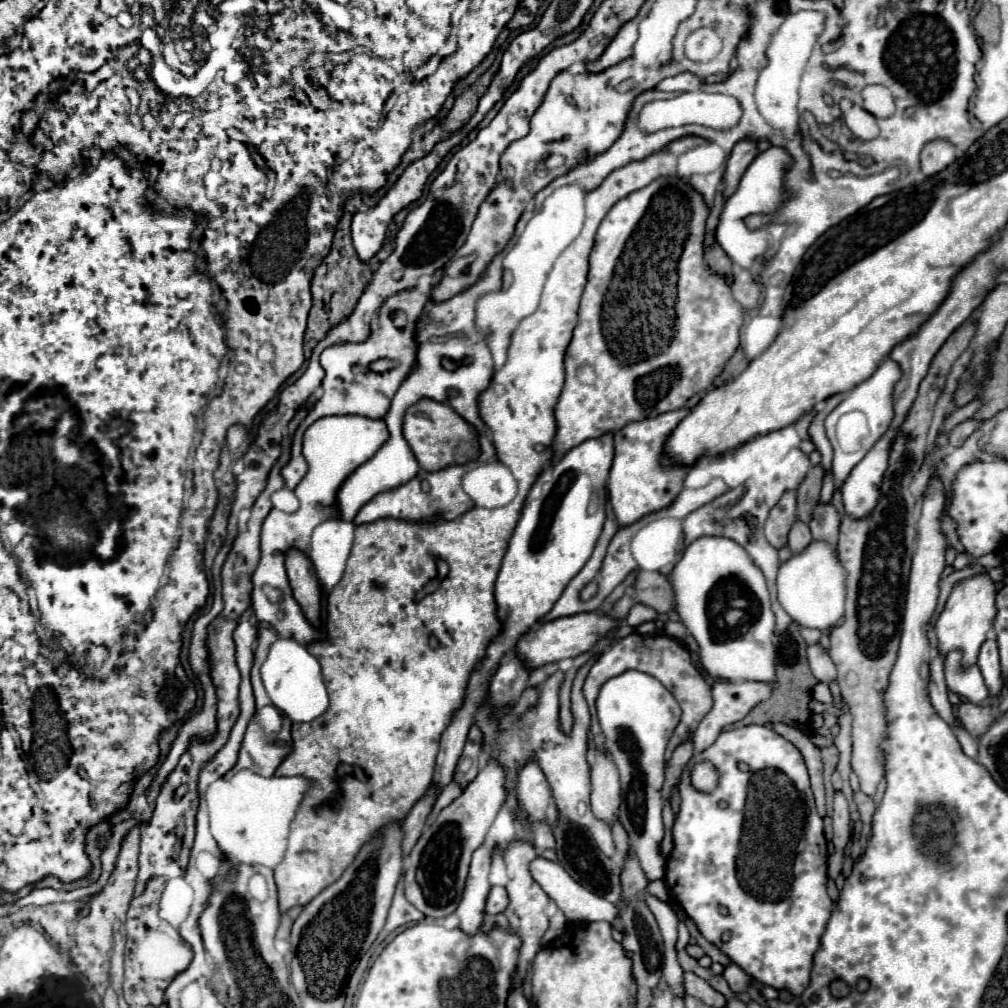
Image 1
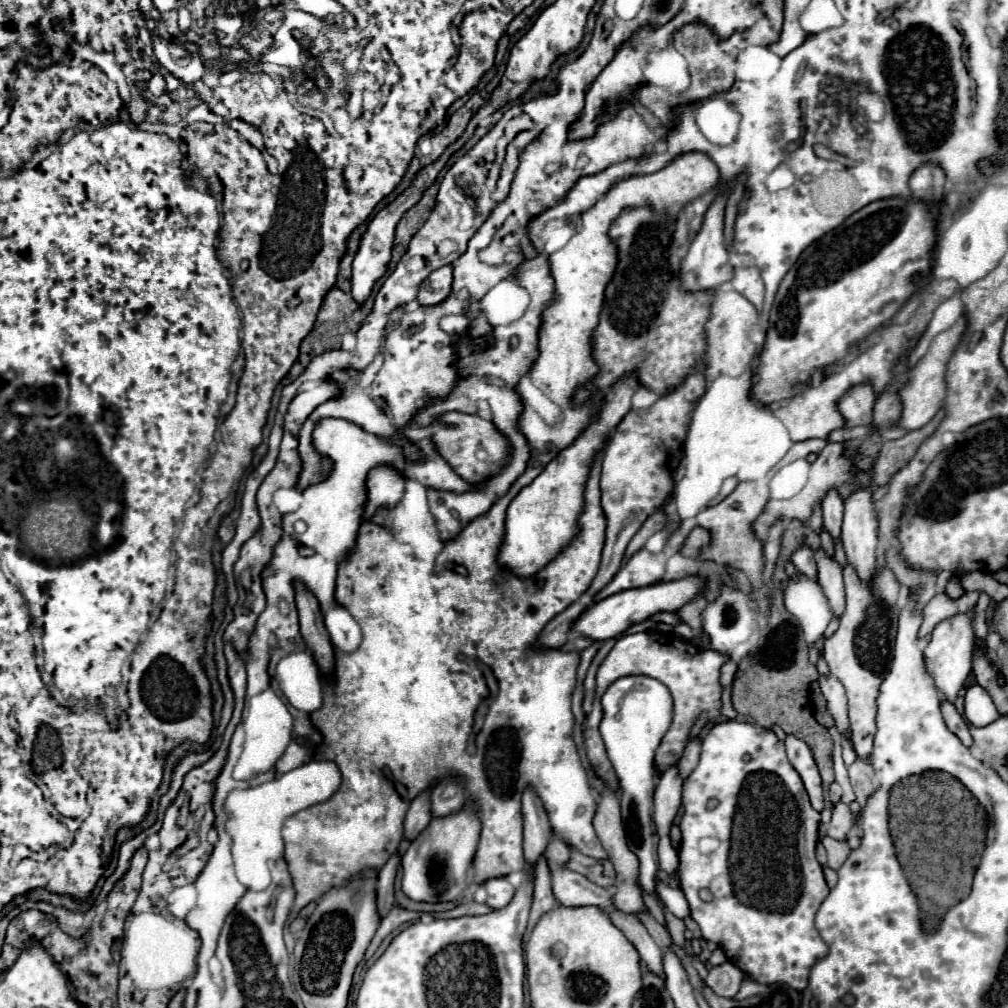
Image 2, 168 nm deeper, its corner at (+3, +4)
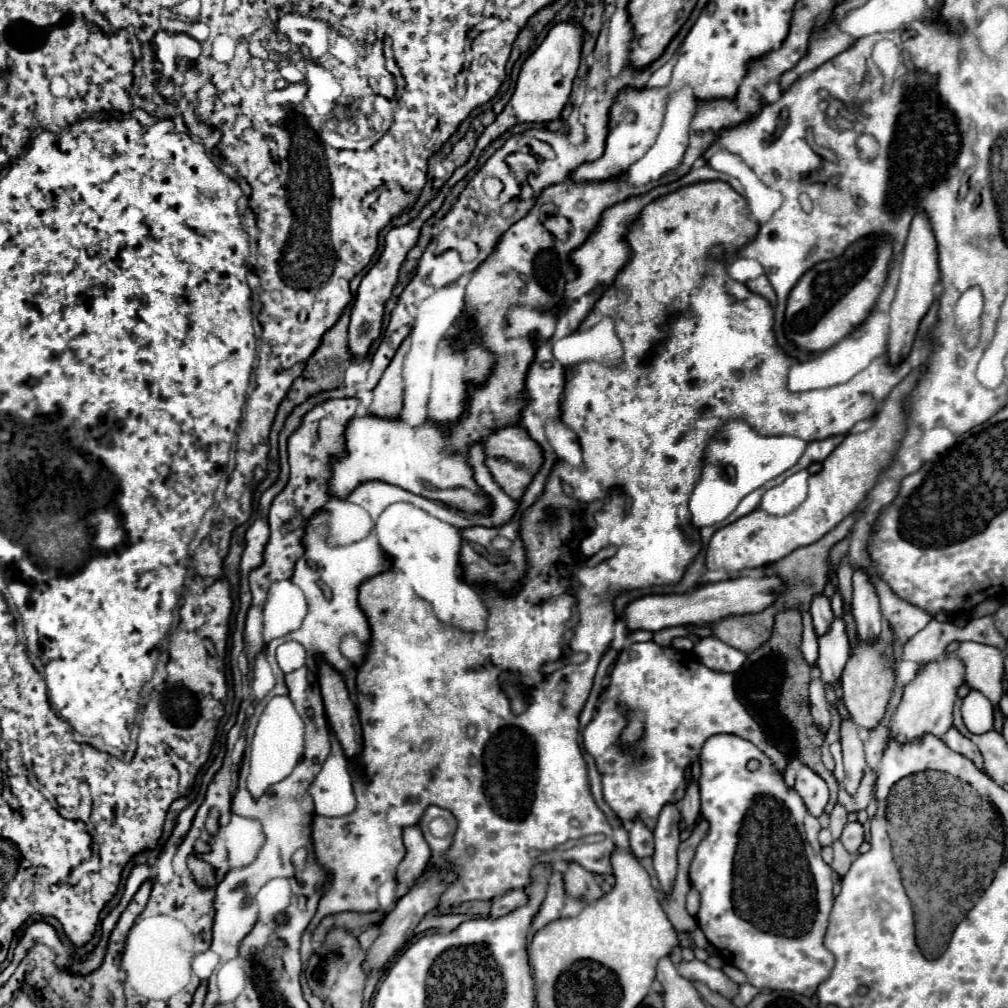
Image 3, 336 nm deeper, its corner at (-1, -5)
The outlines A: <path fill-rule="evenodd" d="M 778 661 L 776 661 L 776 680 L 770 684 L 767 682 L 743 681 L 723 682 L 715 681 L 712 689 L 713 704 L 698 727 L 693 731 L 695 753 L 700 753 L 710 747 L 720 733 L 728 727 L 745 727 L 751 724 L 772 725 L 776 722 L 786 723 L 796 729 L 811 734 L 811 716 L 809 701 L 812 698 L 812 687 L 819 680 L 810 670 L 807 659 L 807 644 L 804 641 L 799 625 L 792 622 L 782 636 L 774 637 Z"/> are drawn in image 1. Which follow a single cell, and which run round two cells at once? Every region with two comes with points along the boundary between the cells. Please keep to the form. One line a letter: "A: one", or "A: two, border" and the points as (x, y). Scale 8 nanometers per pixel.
A: two, border (769, 684), (771, 687), (770, 696), (760, 702), (734, 726)

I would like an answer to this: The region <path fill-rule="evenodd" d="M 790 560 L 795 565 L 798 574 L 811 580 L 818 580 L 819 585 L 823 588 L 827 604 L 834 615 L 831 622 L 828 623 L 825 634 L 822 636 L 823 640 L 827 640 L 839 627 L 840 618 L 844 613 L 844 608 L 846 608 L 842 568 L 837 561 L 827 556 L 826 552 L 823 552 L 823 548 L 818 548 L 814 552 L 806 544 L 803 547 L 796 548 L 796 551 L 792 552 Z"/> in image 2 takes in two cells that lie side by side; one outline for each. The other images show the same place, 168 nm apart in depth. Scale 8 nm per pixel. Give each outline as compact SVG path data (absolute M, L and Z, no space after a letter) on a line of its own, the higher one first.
M806 544L803 547L796 548L796 551L792 552L790 560L795 565L798 574L811 580L818 580L818 567L816 566L814 551Z
M818 548L814 552L816 566L818 567L818 583L823 588L823 594L826 595L827 604L831 608L834 617L828 623L828 627L823 634L822 639L827 640L836 628L840 625L840 618L846 608L846 592L844 587L844 578L842 568L838 562L831 559L823 552L823 548Z

